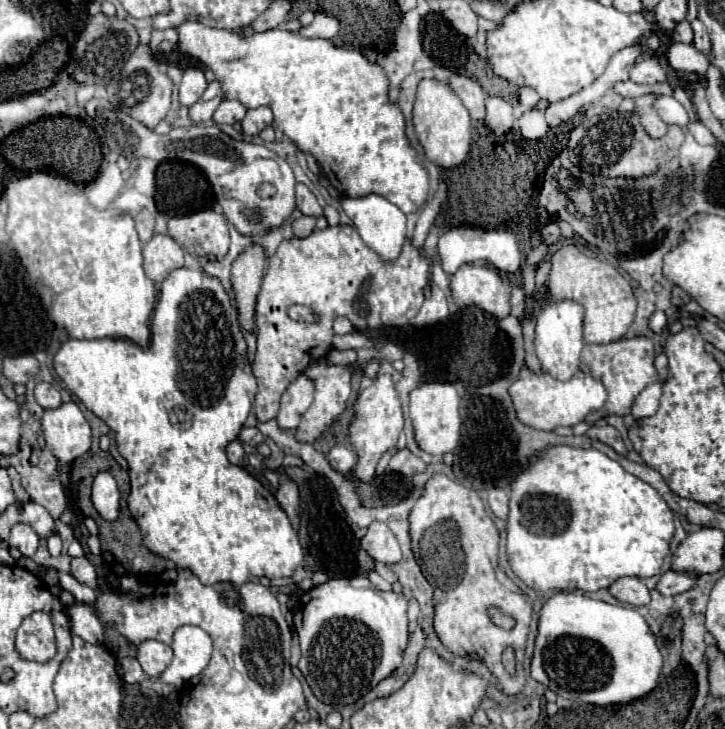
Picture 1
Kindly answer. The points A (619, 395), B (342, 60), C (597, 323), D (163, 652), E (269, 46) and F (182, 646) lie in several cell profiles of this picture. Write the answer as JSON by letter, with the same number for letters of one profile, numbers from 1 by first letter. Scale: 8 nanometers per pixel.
{"A":1,"B":2,"C":3,"D":4,"E":2,"F":5}

